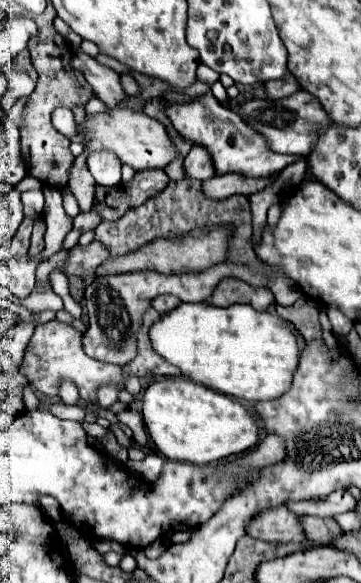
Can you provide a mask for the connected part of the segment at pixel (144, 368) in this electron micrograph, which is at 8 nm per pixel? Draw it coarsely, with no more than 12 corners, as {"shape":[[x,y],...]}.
{"shape":[[150,308],[138,332],[138,356],[124,376],[182,376],[154,352],[148,330],[160,314]]}

